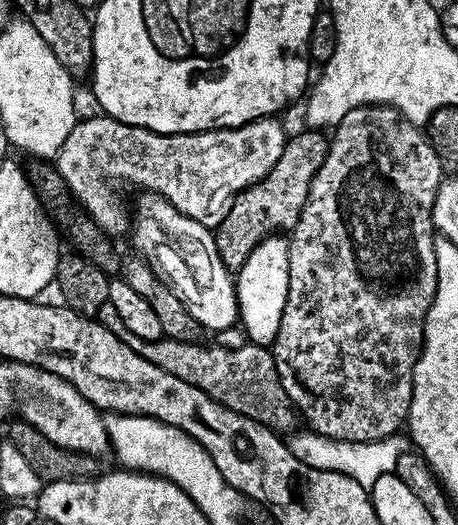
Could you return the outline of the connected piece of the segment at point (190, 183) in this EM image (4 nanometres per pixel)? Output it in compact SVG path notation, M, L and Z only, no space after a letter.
M96 114L82 119L67 134L67 142L57 151L55 167L57 173L65 179L65 187L78 200L76 203L102 229L109 230L113 224L113 212L105 208L109 200L109 192L105 189L105 176L113 180L126 180L129 184L138 184L138 189L155 192L175 210L187 214L187 218L195 218L205 228L215 230L223 218L227 218L229 203L247 186L262 180L279 162L279 154L283 154L283 146L287 139L287 131L280 124L277 116L264 116L262 120L252 120L238 128L214 128L212 132L184 132L168 136L152 132L139 126L131 126L119 122L104 114Z

